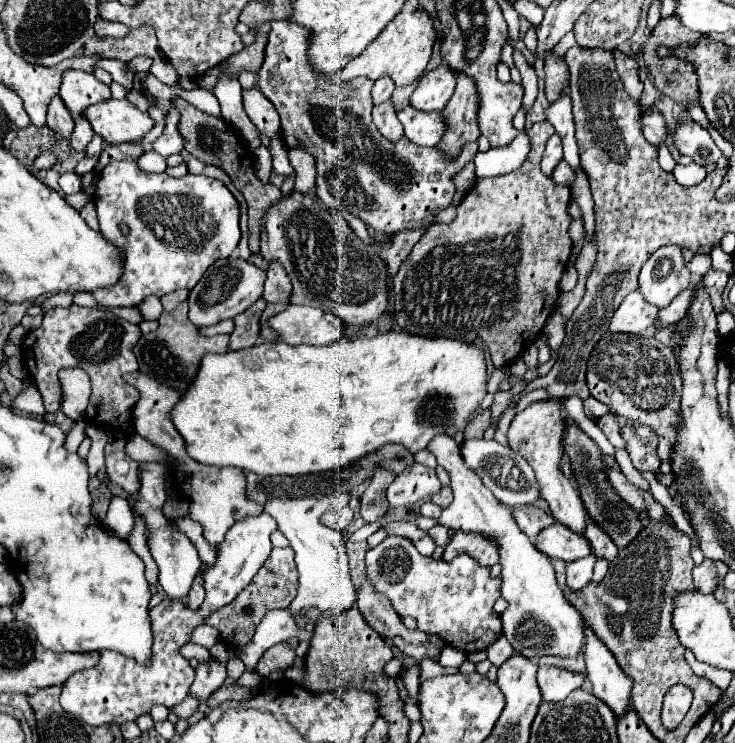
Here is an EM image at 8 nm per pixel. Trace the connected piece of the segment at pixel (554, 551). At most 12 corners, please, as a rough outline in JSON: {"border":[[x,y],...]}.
{"border":[[557,522],[541,530],[547,556],[573,562],[591,554],[585,536]]}

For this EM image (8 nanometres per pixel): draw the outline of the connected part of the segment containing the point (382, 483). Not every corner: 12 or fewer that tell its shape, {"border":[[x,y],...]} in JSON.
{"border":[[375,472],[361,496],[360,515],[375,522],[389,508],[385,492],[393,472]]}

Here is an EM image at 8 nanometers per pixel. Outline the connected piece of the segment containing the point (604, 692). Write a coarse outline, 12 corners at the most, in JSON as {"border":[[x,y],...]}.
{"border":[[589,628],[587,678],[617,720],[631,706],[633,680]]}

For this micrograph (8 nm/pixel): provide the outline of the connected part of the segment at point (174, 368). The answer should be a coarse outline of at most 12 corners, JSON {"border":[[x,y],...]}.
{"border":[[187,302],[159,316],[135,346],[139,370],[185,392],[229,334],[203,336]]}

